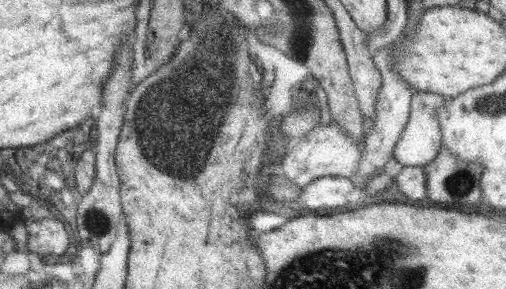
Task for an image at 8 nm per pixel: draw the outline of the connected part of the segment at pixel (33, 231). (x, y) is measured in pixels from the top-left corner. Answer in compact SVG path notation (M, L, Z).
M49 217L39 221L25 222L27 232L26 246L29 252L36 253L39 257L50 257L58 260L55 256L61 256L69 250L71 240L69 240L68 227L65 222Z

